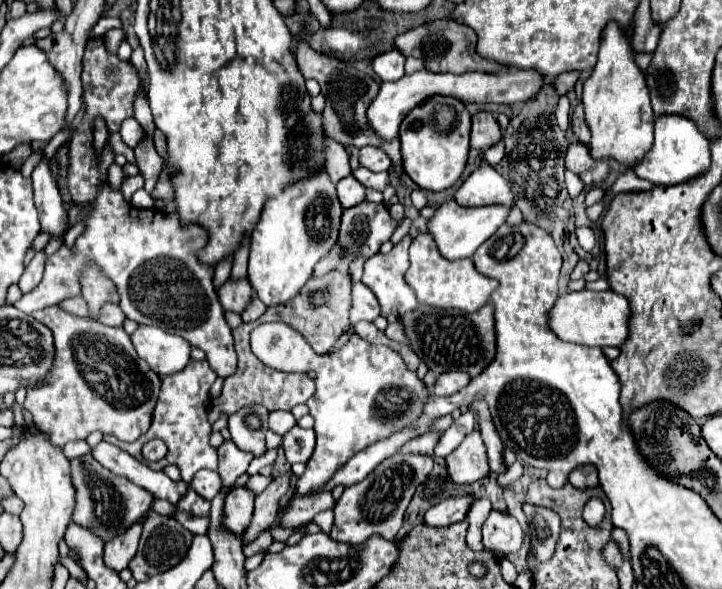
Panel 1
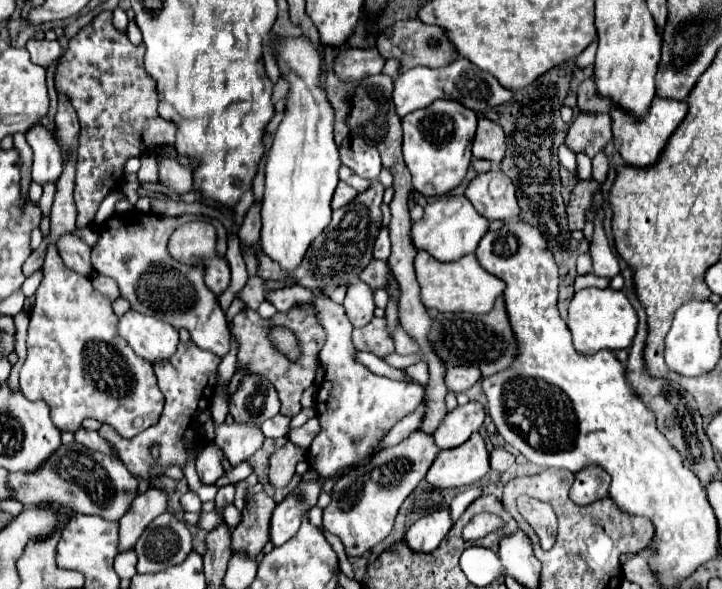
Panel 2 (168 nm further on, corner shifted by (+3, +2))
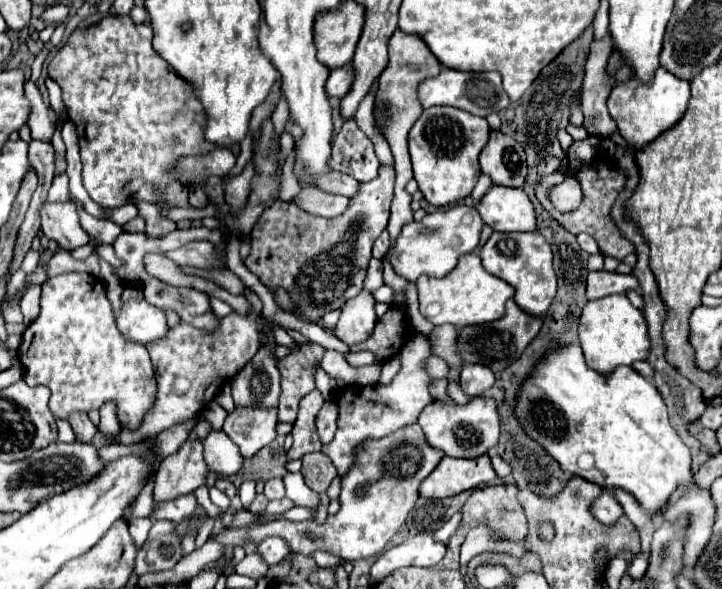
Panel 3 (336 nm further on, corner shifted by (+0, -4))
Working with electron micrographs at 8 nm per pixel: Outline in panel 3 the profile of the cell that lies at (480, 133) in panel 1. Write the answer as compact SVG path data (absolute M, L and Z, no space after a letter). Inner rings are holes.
M492 130L490 142L480 154L480 170L492 178L492 184L522 188L528 174L522 144L518 144L512 136Z

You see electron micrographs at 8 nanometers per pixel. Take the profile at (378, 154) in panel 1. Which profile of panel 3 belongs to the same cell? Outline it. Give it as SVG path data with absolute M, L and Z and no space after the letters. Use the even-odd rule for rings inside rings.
M354 120L344 122L342 130L332 138L332 156L328 166L330 170L356 178L358 182L372 180L378 174L380 162L374 154L374 146Z

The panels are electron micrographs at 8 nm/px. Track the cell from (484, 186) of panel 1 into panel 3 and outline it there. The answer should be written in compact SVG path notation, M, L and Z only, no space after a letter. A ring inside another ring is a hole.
M492 186L486 198L476 204L484 224L496 232L534 232L536 214L524 190Z

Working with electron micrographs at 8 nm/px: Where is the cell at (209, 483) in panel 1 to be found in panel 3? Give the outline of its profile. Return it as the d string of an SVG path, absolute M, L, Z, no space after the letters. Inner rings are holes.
M212 430L204 440L204 458L212 472L218 476L236 474L242 468L242 454L238 446L224 434L224 430Z

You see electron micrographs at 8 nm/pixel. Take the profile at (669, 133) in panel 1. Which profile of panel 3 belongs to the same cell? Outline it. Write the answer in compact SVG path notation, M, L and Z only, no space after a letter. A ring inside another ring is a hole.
M658 68L654 72L652 82L642 82L638 78L630 78L626 82L618 82L608 98L610 116L616 120L620 134L626 138L628 146L642 148L646 142L654 140L666 128L674 126L678 118L682 118L690 98L690 82L676 78L666 68Z

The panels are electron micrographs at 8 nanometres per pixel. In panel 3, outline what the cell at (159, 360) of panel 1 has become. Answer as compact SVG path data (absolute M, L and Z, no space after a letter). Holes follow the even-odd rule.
M136 298L136 300L128 300L118 318L118 330L138 342L138 344L146 344L146 342L154 342L154 338L162 338L162 334L166 334L168 324L166 324L166 316L160 308L148 304L144 298Z

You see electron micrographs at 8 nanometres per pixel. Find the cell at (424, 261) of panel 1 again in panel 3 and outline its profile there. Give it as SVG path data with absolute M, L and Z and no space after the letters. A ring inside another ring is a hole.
M470 252L464 254L458 262L458 266L446 276L446 278L418 278L418 298L420 298L420 314L430 320L434 326L440 324L452 324L452 326L470 326L470 324L488 324L494 320L500 320L506 312L504 304L508 298L514 296L514 288L488 274L482 264L478 254Z

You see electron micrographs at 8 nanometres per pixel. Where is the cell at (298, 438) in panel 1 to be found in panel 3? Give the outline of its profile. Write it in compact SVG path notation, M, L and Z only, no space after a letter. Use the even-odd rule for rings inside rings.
M332 400L324 402L324 406L322 406L322 410L316 418L316 428L318 428L322 444L328 444L334 438L336 420L338 420L338 404L332 402Z

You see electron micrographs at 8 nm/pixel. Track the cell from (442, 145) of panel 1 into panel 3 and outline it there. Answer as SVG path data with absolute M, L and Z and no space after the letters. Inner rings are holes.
M432 106L422 112L408 134L414 178L420 192L432 206L452 206L472 194L480 170L478 154L486 146L490 126L486 118L452 106Z

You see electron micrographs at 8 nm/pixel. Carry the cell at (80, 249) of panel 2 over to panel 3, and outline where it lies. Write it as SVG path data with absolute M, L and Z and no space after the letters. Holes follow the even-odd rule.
M44 202L42 206L42 232L64 250L74 250L88 244L88 234L80 226L74 202Z

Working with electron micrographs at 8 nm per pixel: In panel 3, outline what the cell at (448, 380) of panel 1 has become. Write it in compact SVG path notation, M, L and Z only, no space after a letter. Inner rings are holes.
M466 364L460 372L460 386L468 396L482 396L488 388L492 388L494 380L494 372L482 364Z

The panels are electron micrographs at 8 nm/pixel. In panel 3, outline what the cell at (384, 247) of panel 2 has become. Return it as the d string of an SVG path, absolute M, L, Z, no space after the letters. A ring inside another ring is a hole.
M372 258L370 260L370 266L368 266L368 272L366 272L364 288L368 292L376 292L382 284L384 284L384 278L382 278L382 262L376 260L376 258Z

